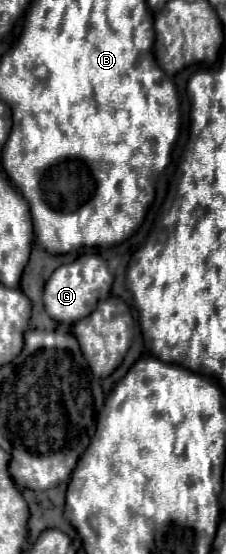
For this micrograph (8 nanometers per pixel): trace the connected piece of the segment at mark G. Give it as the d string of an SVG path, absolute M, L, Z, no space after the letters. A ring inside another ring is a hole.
M81 255L73 263L61 265L59 269L55 269L55 273L49 277L43 293L45 311L49 313L51 319L73 325L77 319L83 319L85 315L89 315L93 307L97 307L99 299L109 295L111 283L113 283L113 275L109 273L105 259L101 259L99 255Z

